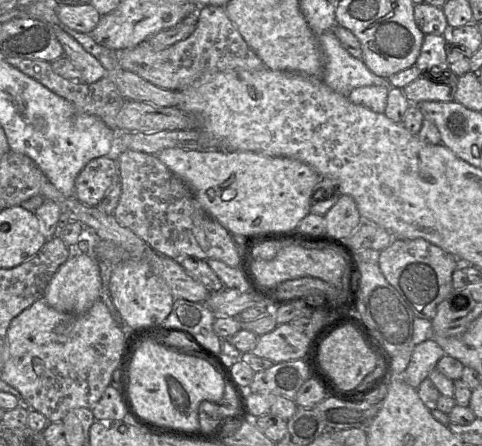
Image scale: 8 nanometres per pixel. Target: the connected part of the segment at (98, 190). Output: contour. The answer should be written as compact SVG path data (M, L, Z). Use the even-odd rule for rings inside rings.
M114 154L91 160L75 180L76 198L89 207L96 207L117 181L117 175L118 163Z

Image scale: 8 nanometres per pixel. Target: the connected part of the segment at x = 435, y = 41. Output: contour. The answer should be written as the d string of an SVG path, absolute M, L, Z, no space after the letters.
M426 34L422 43L421 51L415 66L420 70L422 76L438 78L448 74L448 61L446 46L448 35Z

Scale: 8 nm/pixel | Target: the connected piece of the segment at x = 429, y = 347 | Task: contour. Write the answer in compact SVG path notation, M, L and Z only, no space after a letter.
M435 339L426 340L413 349L411 360L403 373L403 380L418 389L420 384L436 369L438 361L447 355Z

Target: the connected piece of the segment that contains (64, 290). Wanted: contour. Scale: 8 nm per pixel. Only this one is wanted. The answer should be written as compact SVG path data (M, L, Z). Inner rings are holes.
M77 245L70 247L70 257L58 268L49 281L43 297L47 304L60 312L81 315L100 299L101 277L98 259L91 253L82 253Z

